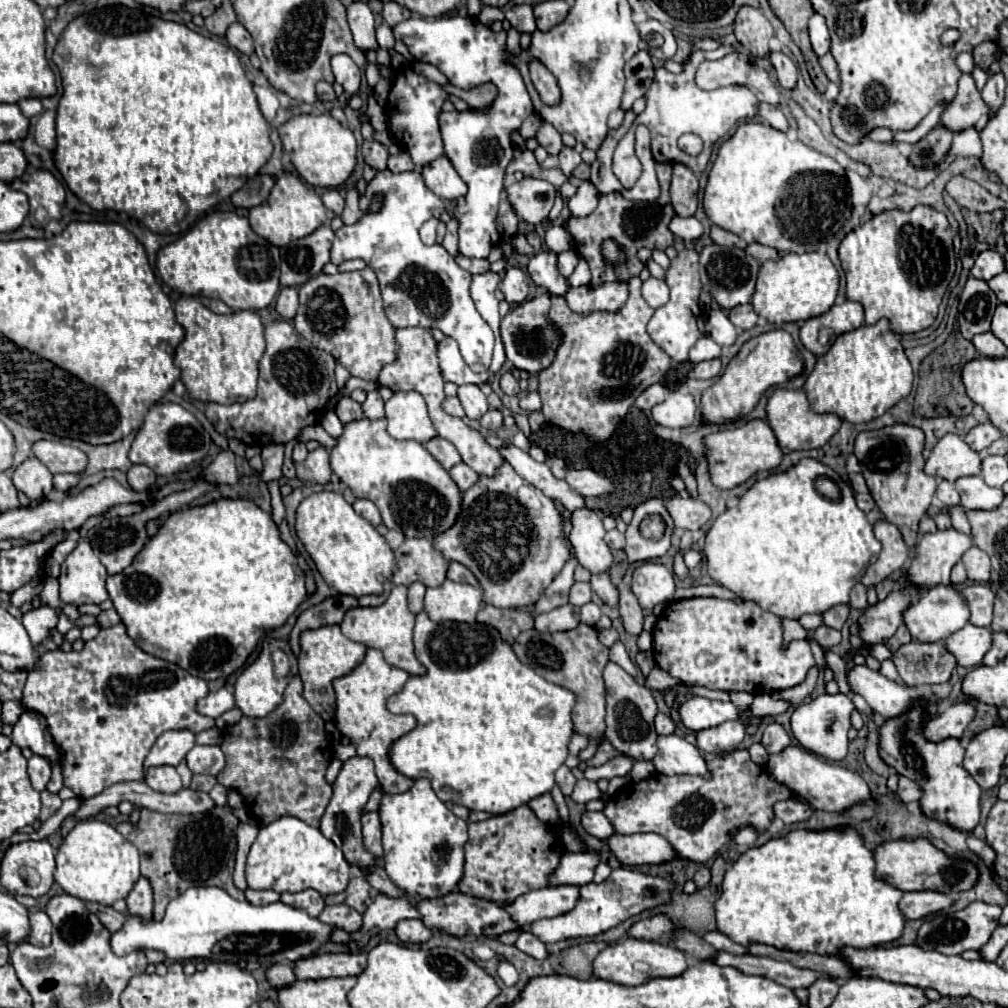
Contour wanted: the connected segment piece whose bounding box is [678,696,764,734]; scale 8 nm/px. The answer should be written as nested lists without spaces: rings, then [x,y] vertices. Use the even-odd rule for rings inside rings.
[[[692,696],[680,706],[682,724],[694,732],[714,728],[726,720],[740,720],[746,724],[746,734],[756,734],[762,720],[760,716],[754,716],[750,708],[740,710],[732,702],[720,702],[720,700],[708,700],[702,696]]]

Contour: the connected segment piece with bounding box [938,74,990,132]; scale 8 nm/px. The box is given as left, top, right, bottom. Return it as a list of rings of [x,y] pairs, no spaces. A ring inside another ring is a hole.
[[[964,74],[958,82],[958,94],[954,102],[942,112],[938,126],[944,126],[952,132],[960,132],[966,128],[982,130],[988,118],[990,118],[990,110],[982,102],[972,76]]]

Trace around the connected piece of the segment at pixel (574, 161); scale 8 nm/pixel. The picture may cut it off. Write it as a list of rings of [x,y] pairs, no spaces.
[[[564,148],[562,152],[560,152],[560,170],[568,176],[568,180],[570,182],[576,182],[576,178],[572,178],[572,170],[578,166],[582,162],[582,158],[580,158],[580,154],[574,150],[574,148]]]

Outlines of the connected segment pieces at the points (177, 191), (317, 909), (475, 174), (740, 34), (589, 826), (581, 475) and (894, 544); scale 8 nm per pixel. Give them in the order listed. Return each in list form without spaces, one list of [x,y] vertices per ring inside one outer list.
[[[104,6],[70,20],[52,54],[52,60],[62,76],[62,98],[56,110],[54,164],[60,170],[66,186],[94,210],[124,210],[156,234],[184,234],[202,214],[214,208],[222,198],[228,198],[240,190],[248,178],[254,178],[272,154],[266,120],[258,108],[252,84],[244,74],[238,55],[236,50],[218,38],[202,36],[184,24],[162,20],[152,14],[142,14],[138,10],[130,12],[126,6]]]
[[[308,888],[302,892],[284,892],[280,898],[284,904],[294,904],[294,908],[302,908],[306,912],[310,912],[310,916],[318,916],[322,912],[324,898],[320,896],[320,892]]]
[[[443,15],[434,20],[412,16],[394,28],[394,36],[406,44],[408,52],[416,60],[434,64],[456,88],[472,90],[486,82],[492,82],[498,88],[496,104],[492,104],[488,110],[454,110],[442,112],[438,118],[444,152],[458,176],[468,186],[468,194],[464,196],[462,206],[456,206],[454,210],[454,216],[460,220],[458,248],[464,256],[488,258],[490,250],[500,242],[496,212],[500,194],[504,190],[504,170],[516,152],[510,134],[518,132],[522,120],[534,112],[520,72],[507,60],[507,33],[504,30],[492,32],[486,24],[474,18]]]
[[[752,6],[740,8],[738,18],[734,22],[734,36],[752,56],[756,58],[770,56],[768,42],[774,36],[774,32],[772,32],[772,24],[758,8]]]
[[[584,812],[582,818],[580,818],[580,824],[582,828],[590,834],[590,836],[596,836],[600,840],[606,840],[608,836],[614,834],[614,828],[612,824],[606,820],[604,812]]]
[[[592,468],[568,470],[566,482],[576,492],[582,492],[582,496],[602,496],[602,494],[610,494],[614,490],[614,480],[594,472]]]
[[[880,520],[874,524],[874,536],[880,540],[882,552],[880,552],[878,560],[868,566],[868,570],[862,578],[862,582],[866,586],[878,584],[884,578],[888,578],[892,572],[900,570],[906,564],[908,552],[910,552],[910,548],[902,540],[900,530],[894,524],[890,524],[888,520]]]

